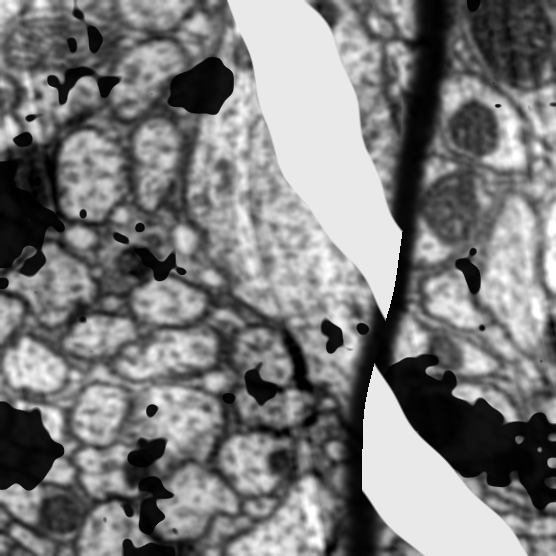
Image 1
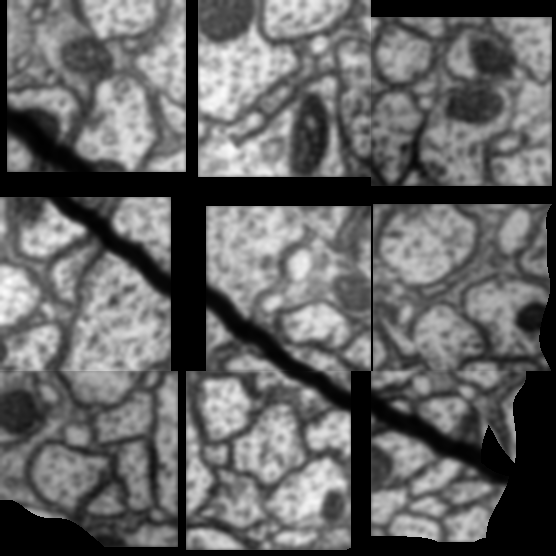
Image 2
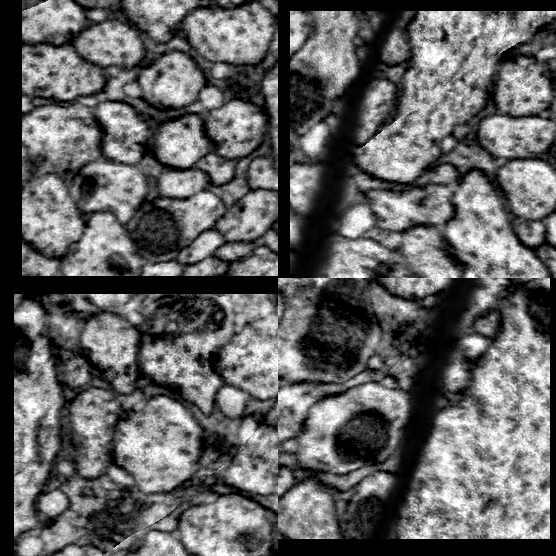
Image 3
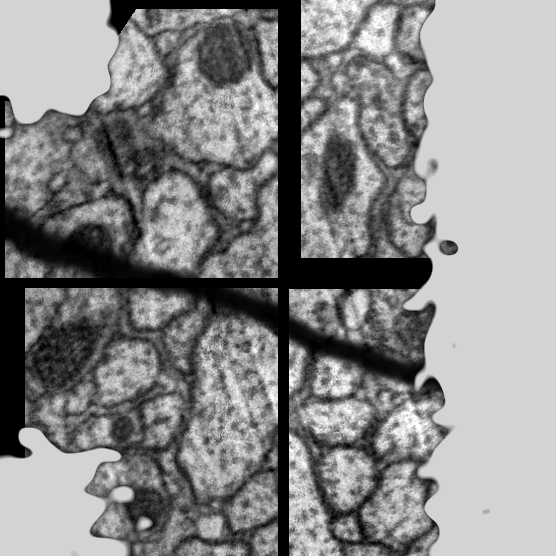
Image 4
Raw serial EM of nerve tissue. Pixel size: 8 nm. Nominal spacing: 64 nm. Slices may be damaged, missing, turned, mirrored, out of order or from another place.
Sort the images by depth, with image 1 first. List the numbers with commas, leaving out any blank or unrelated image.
1, 3, 2, 4

